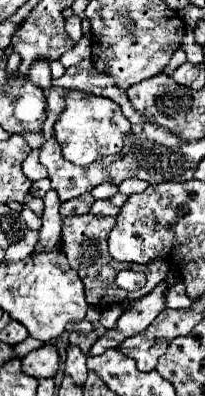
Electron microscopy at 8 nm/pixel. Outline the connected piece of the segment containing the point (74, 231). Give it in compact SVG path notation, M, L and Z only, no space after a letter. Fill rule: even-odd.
M84 214L84 216L68 216L64 218L64 224L62 224L62 246L64 246L64 254L70 262L70 268L74 268L78 272L78 276L82 278L84 282L84 288L86 288L86 302L92 304L92 306L112 306L112 304L118 304L122 298L130 298L130 300L138 300L146 294L150 294L160 282L166 280L168 272L170 272L170 266L166 266L166 262L162 260L154 260L146 266L142 264L130 264L130 262L118 262L114 260L110 254L108 254L108 234L110 234L110 228L114 226L114 218L112 216L94 216L94 214ZM120 270L136 270L136 272L144 272L146 274L146 286L142 286L140 290L136 292L128 292L128 290L122 290L118 284L116 284L116 274Z

